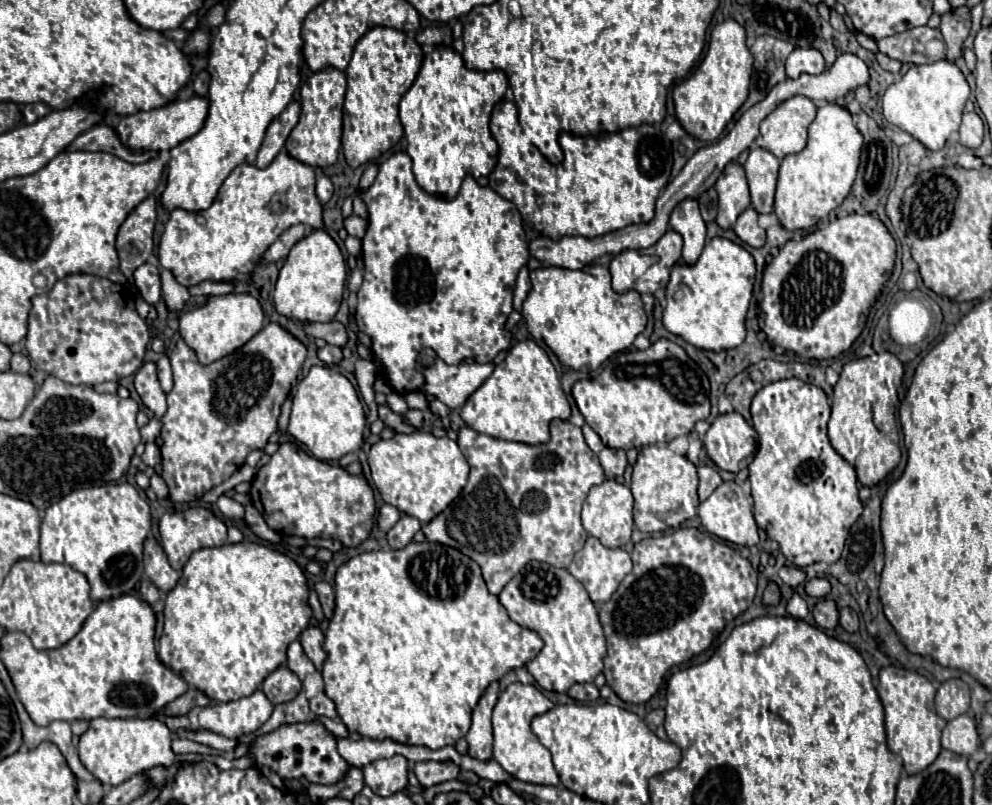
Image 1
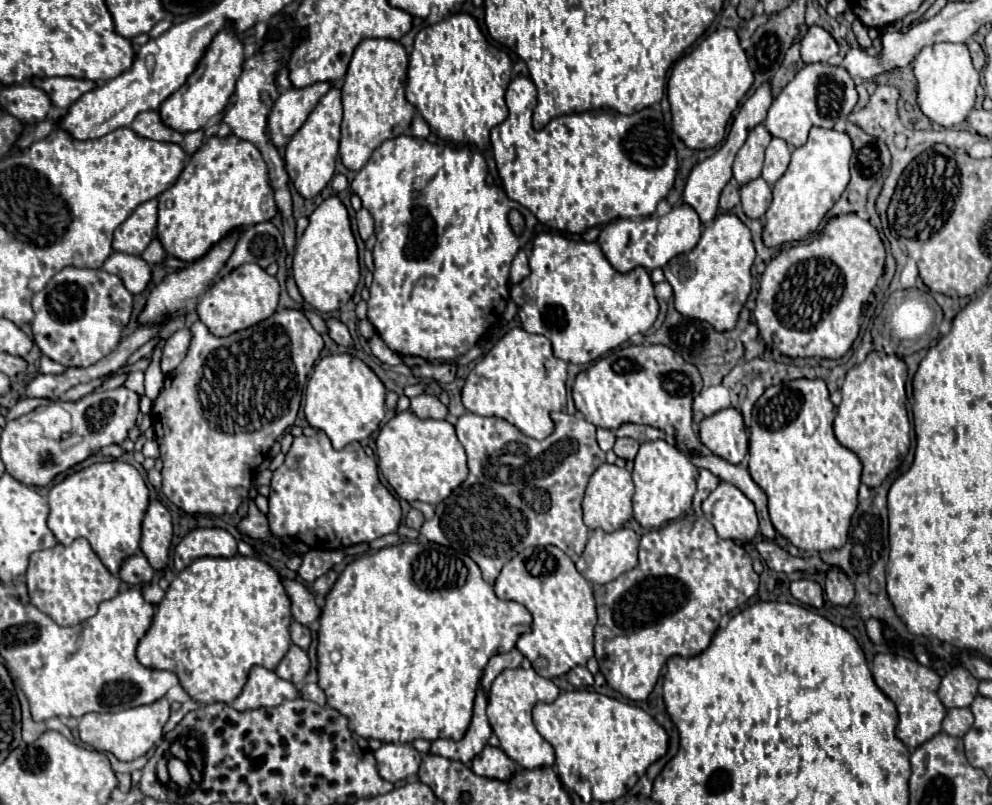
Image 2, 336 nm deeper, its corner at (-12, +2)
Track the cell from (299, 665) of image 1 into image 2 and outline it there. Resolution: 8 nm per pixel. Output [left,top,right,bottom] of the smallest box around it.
[290,622,310,650]

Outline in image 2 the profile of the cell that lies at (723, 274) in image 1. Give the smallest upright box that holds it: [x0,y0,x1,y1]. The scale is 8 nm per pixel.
[664,212,756,332]

